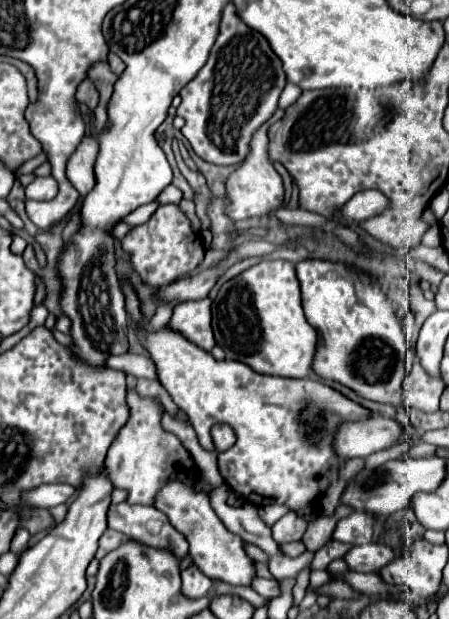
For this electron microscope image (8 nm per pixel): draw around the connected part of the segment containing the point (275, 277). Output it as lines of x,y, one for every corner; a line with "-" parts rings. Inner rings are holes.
263,260
239,276
227,280
213,304
213,332
215,342
221,346
227,354
227,360
237,360
259,374
271,374
271,376
285,376
285,378
307,378
307,374
313,368
313,360
317,354
317,330
311,328
311,324
303,316
301,308
301,288
295,276
295,264
287,260

